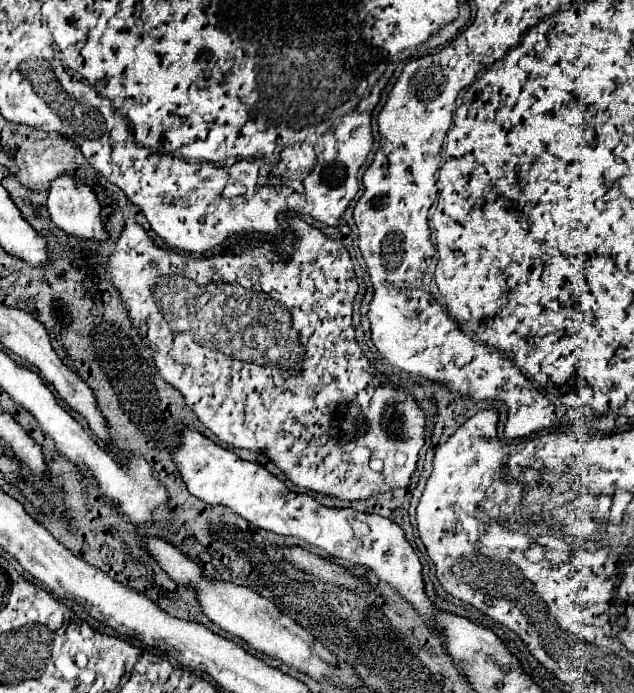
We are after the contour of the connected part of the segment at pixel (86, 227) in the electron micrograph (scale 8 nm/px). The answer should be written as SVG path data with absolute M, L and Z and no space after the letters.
M61 175L55 181L51 181L49 195L47 195L47 209L49 209L51 221L69 235L83 237L83 239L97 239L97 241L107 237L107 231L103 229L103 223L99 217L99 213L101 213L99 201L97 201L95 193L91 191L91 187L85 185L83 181L77 181L77 177Z

